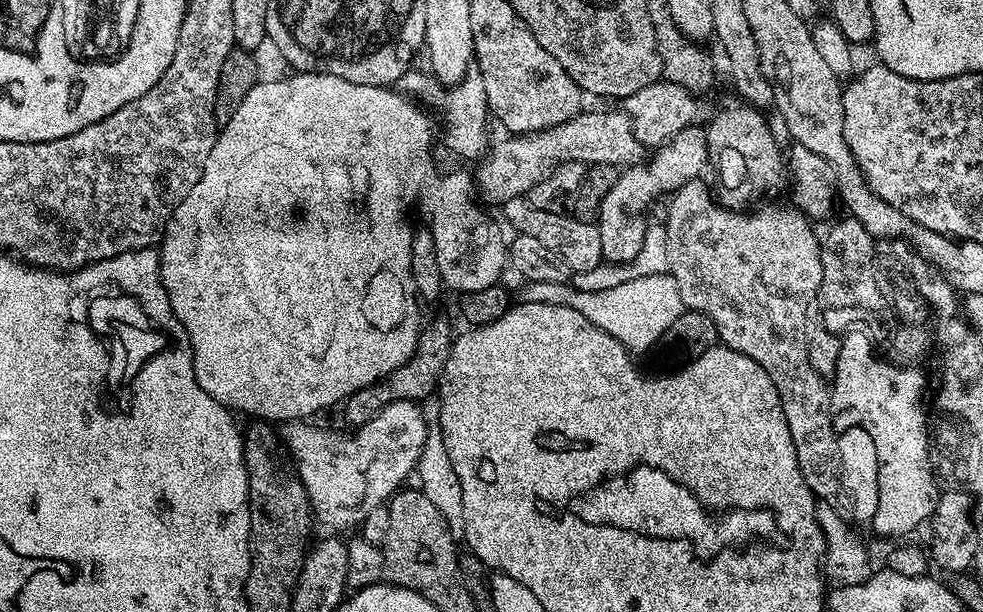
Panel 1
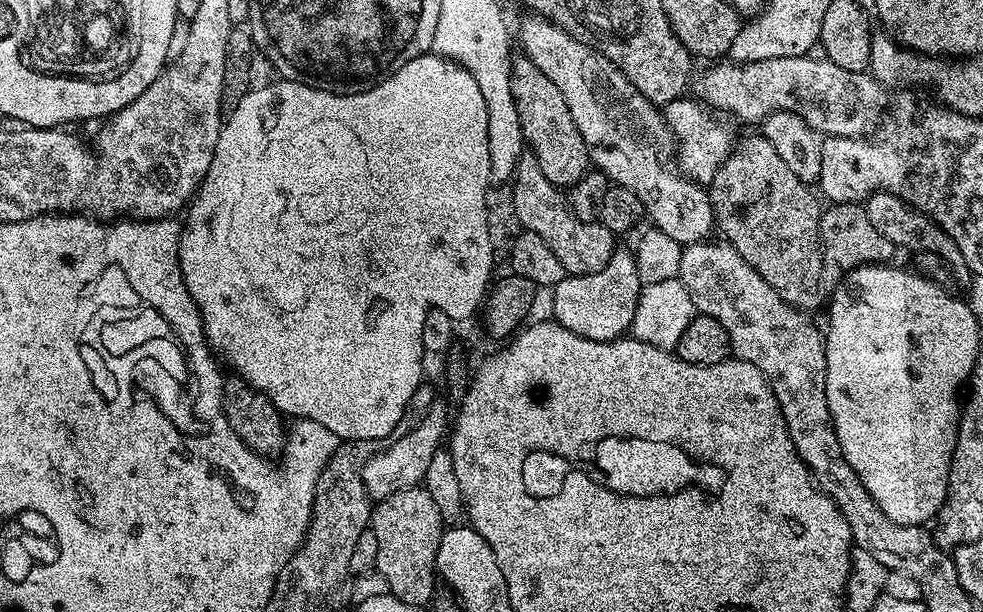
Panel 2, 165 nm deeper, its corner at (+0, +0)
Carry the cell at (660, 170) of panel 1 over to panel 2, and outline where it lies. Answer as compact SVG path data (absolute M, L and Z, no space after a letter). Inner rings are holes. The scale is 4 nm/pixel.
M618 248L602 271L590 275L568 274L555 285L551 293L552 316L557 323L580 337L594 341L619 339L631 329L642 288L635 255L629 249Z

